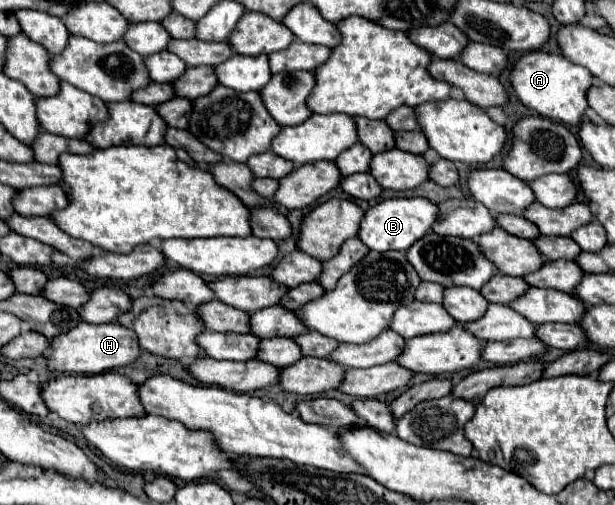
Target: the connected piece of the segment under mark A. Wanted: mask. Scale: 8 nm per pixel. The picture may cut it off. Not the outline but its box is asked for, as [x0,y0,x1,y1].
[510,51,592,125]

